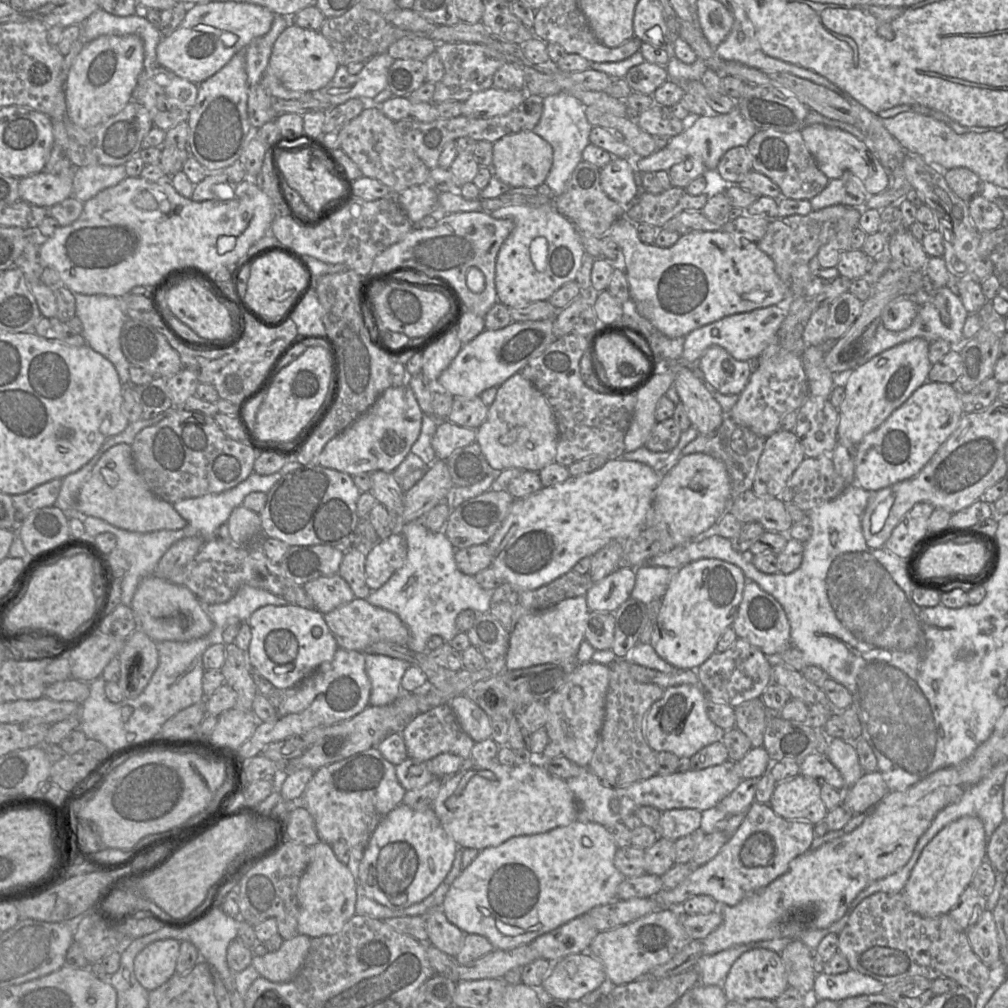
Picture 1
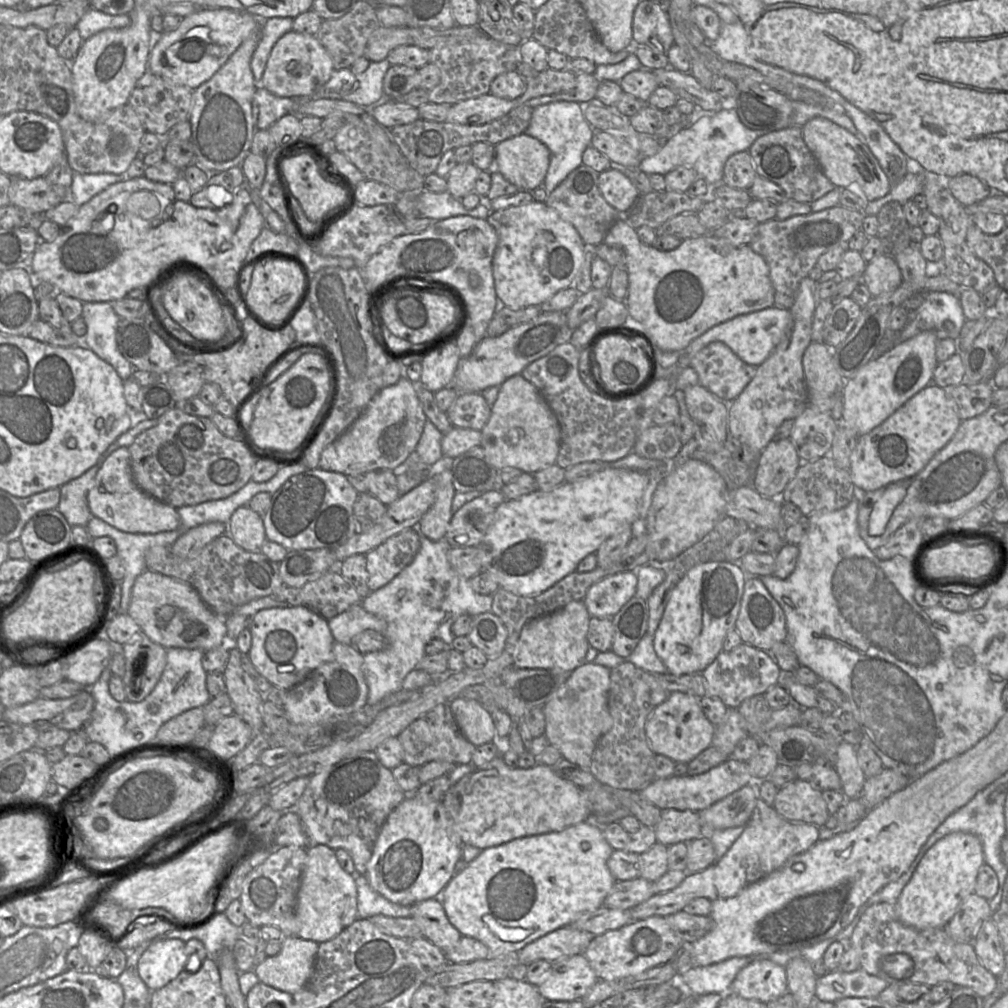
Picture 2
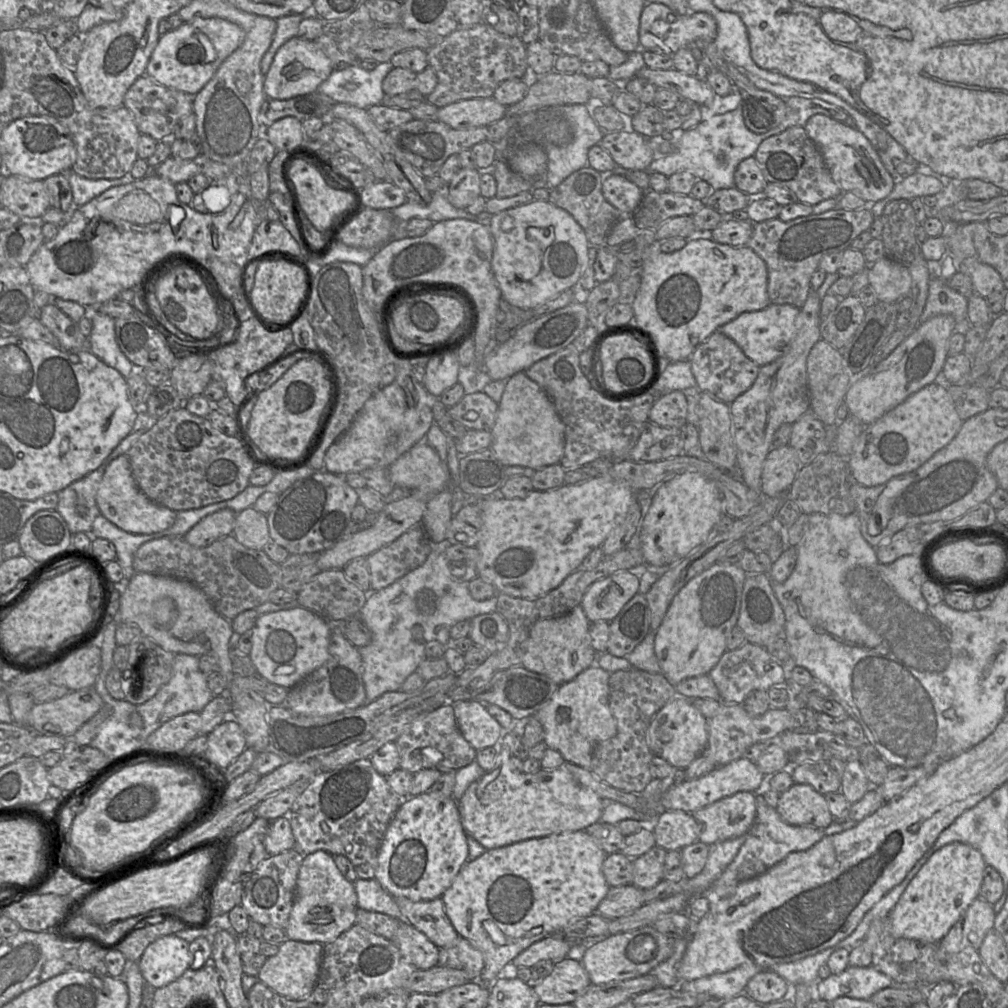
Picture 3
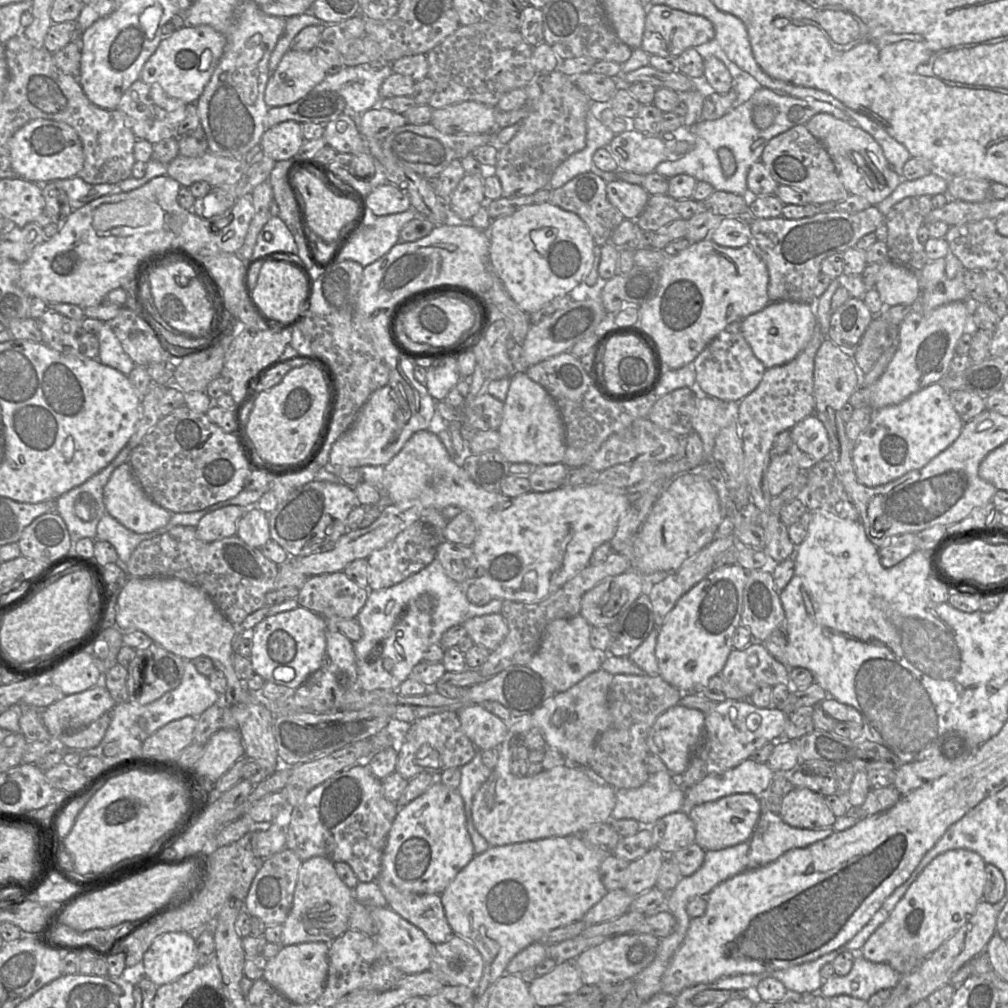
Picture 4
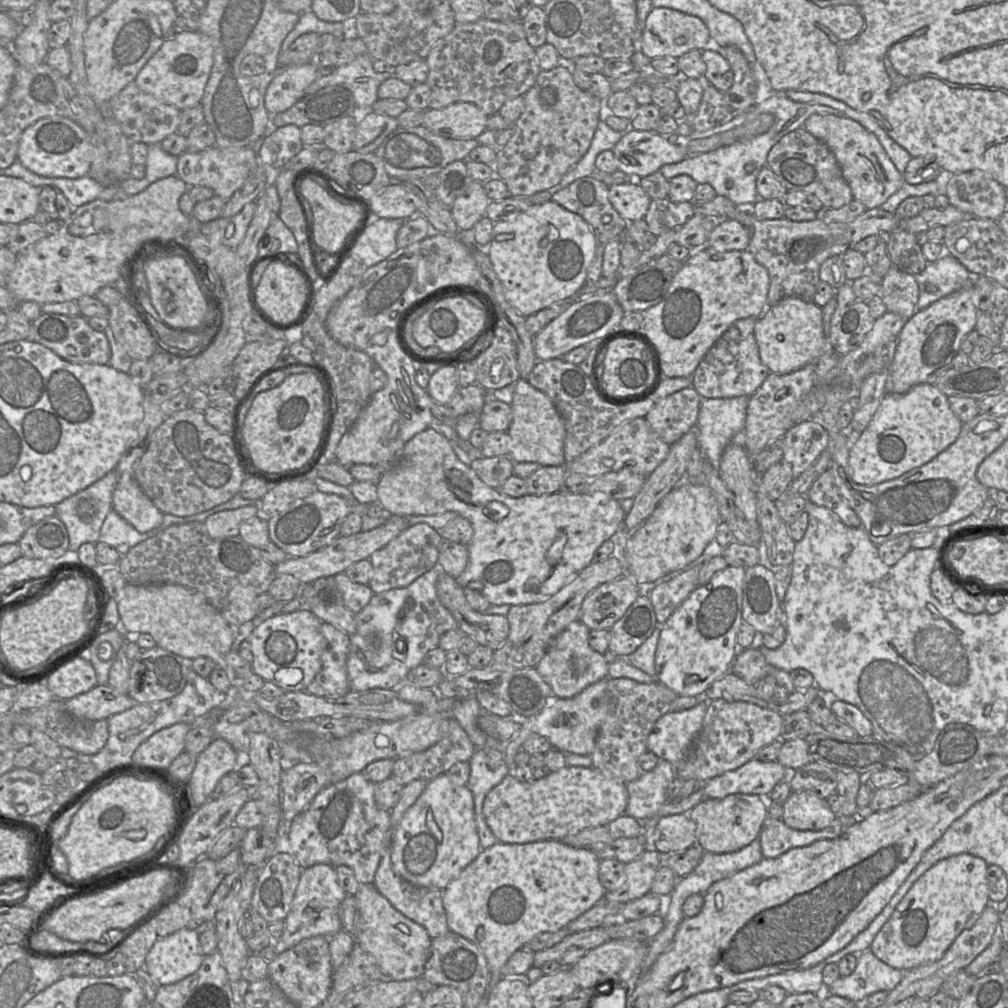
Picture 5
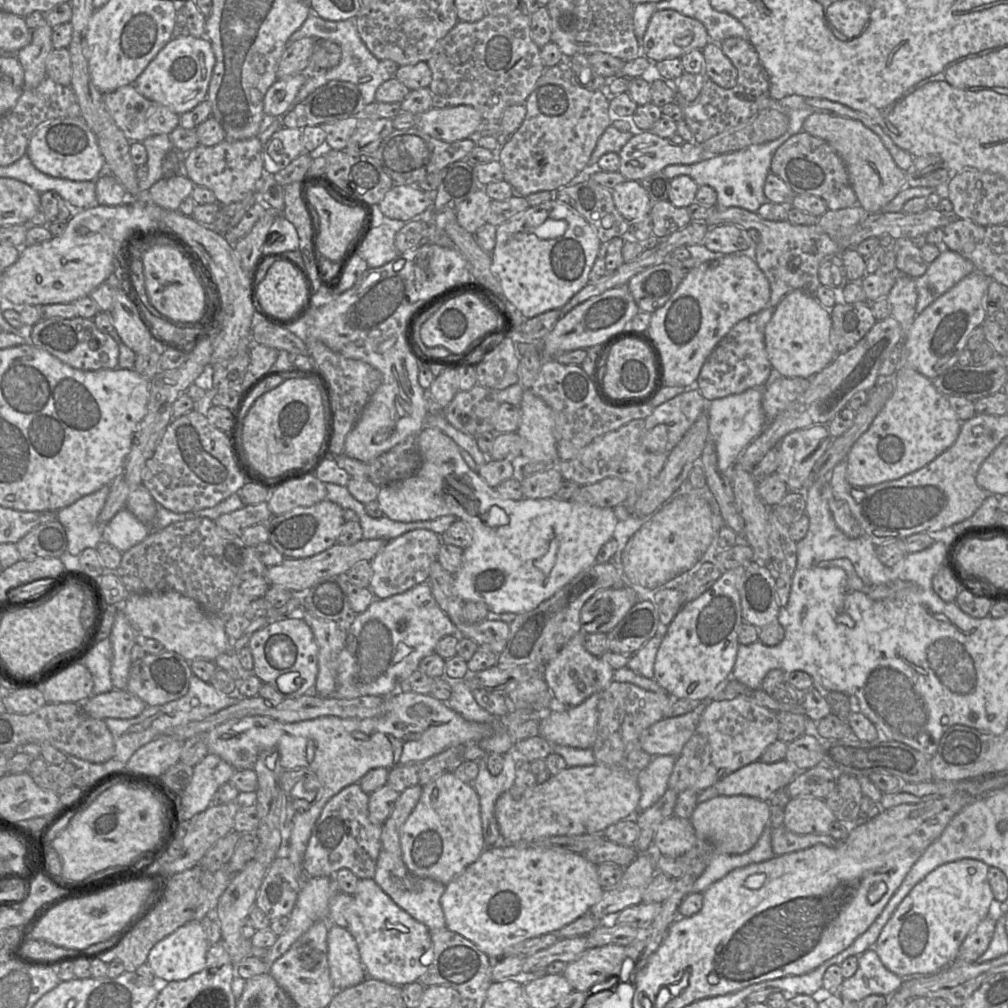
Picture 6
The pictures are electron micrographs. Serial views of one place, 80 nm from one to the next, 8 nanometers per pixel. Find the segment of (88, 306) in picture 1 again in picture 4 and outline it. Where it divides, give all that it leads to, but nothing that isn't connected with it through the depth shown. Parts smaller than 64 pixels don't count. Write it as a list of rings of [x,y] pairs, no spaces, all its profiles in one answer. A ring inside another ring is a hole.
[[[104,322],[98,335],[99,356],[98,360],[111,368],[128,376],[134,369],[135,363],[125,353],[112,328]]]

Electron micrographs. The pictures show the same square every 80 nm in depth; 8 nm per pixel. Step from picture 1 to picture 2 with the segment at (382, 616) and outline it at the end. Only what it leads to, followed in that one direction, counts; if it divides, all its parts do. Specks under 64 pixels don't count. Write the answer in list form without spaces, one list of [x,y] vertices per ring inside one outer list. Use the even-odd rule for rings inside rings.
[[[362,603],[328,620],[335,642],[352,644],[353,638],[365,630],[374,630],[384,635],[387,623],[384,619],[366,611]]]

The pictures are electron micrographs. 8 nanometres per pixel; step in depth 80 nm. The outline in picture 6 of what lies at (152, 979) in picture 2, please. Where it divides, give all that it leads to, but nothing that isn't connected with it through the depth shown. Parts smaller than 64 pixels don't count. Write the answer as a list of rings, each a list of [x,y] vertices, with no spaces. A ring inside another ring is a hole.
[[[190,921],[155,944],[147,963],[164,981],[185,980],[204,969],[210,946],[201,922]]]

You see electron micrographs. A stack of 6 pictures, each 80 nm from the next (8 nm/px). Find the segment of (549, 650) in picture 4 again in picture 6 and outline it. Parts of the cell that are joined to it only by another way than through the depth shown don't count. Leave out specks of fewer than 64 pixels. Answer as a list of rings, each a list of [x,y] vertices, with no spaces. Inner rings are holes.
[[[580,631],[574,635],[560,652],[543,667],[543,678],[556,705],[563,707],[579,705],[592,694],[606,689],[613,681],[614,669],[611,665],[585,649],[585,634],[587,633]]]

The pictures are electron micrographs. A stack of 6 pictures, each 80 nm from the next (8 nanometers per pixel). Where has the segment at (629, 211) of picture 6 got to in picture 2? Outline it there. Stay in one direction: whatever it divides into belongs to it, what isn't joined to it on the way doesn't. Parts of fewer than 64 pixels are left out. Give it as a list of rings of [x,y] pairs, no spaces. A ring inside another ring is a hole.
[[[614,166],[600,173],[599,189],[605,200],[622,215],[633,208],[640,196],[632,181]]]

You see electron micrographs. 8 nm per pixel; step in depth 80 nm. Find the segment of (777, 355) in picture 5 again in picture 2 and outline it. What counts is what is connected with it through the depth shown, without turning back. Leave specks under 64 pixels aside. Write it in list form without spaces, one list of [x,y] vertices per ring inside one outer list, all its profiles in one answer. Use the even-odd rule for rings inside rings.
[[[776,306],[738,315],[713,326],[702,335],[693,339],[682,352],[676,367],[690,366],[690,359],[703,347],[714,341],[725,343],[742,361],[757,367],[769,357],[780,343],[790,320],[790,309]]]

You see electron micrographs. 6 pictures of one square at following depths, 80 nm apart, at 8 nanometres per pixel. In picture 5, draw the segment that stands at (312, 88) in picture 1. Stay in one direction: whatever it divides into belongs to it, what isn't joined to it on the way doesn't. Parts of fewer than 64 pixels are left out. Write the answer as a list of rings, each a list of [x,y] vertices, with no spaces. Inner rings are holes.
[[[311,62],[280,68],[265,93],[265,107],[269,114],[275,115],[293,106],[318,77]]]

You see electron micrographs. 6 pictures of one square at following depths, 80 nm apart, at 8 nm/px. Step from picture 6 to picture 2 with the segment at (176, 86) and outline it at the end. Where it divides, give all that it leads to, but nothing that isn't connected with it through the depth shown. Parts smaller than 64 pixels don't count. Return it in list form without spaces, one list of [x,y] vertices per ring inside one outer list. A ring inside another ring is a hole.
[[[202,8],[199,9],[192,14],[184,17],[178,26],[177,29],[170,32],[163,32],[160,35],[155,37],[154,43],[150,50],[149,59],[148,59],[148,70],[150,70],[153,74],[161,77],[167,83],[172,85],[180,85],[186,86],[193,90],[197,89],[201,84],[208,81],[231,57],[231,55],[238,49],[238,47],[255,31],[257,31],[261,26],[261,21],[266,19],[259,19],[255,15],[245,12],[238,11],[230,8]]]

